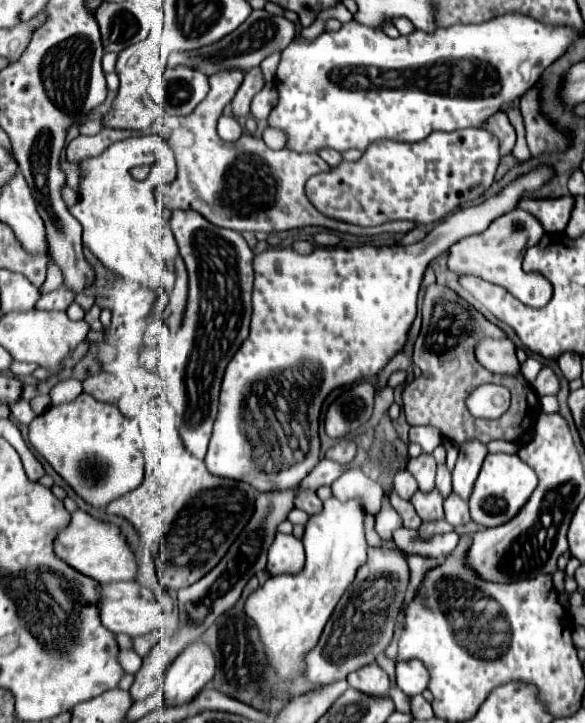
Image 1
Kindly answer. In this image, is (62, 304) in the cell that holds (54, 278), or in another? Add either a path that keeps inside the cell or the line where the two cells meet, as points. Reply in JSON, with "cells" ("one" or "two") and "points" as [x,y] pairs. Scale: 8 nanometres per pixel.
{"cells":"two","points":[[41,294],[51,293],[52,291],[55,291],[56,289],[59,289],[61,286],[63,286]]}

